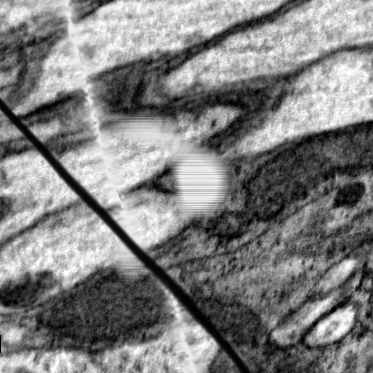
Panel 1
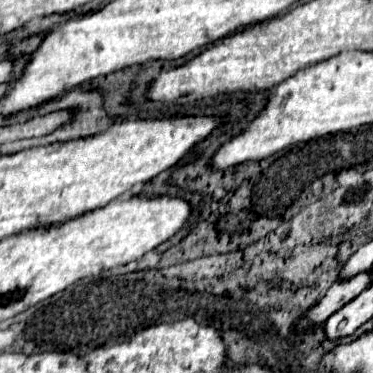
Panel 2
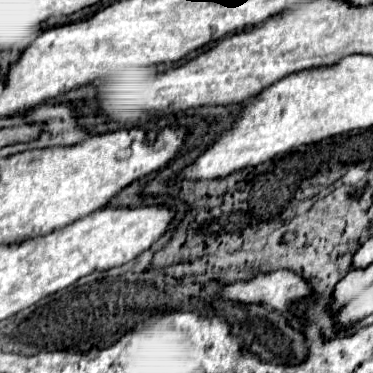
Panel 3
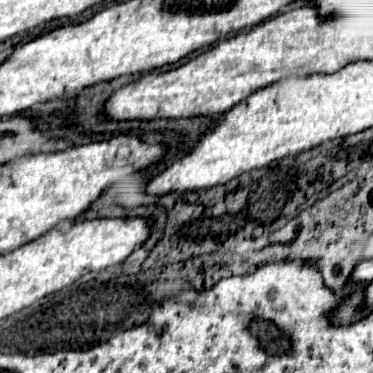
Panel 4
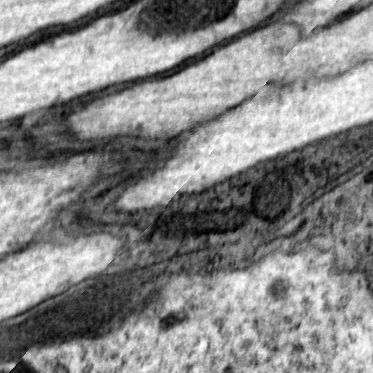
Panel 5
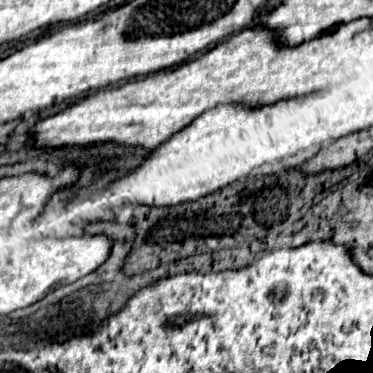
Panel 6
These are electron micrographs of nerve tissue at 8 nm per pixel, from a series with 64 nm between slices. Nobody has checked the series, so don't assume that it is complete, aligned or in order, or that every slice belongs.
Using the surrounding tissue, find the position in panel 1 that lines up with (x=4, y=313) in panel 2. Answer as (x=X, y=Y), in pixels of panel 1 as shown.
(x=15, y=308)

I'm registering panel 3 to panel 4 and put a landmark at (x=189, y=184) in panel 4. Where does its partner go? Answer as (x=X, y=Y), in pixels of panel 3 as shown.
(x=189, y=184)

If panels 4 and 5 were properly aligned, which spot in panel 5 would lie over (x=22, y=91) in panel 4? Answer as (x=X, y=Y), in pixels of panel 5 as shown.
(x=17, y=98)

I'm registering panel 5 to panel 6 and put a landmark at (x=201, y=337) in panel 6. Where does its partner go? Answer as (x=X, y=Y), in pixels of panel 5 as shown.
(x=202, y=332)

